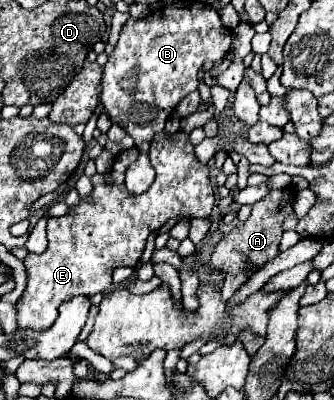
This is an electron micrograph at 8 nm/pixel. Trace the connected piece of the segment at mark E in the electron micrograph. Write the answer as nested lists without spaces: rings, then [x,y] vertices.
[[[184,131],[176,133],[174,137],[168,137],[166,133],[158,133],[150,147],[150,161],[156,169],[156,179],[152,187],[142,195],[130,195],[124,185],[124,173],[132,161],[138,159],[136,147],[124,151],[120,157],[114,159],[110,177],[112,183],[108,185],[102,175],[94,175],[94,193],[92,203],[84,201],[78,207],[70,207],[70,213],[64,217],[52,217],[48,221],[48,249],[42,255],[28,253],[24,259],[28,283],[26,289],[18,301],[18,327],[22,329],[48,329],[56,321],[58,307],[66,299],[72,299],[76,295],[96,295],[104,293],[112,285],[112,271],[116,267],[134,267],[144,251],[146,239],[154,229],[160,229],[174,217],[210,217],[212,209],[216,205],[214,199],[214,187],[210,185],[210,171],[206,165],[202,165],[194,155],[194,145],[190,143],[188,135]]]

